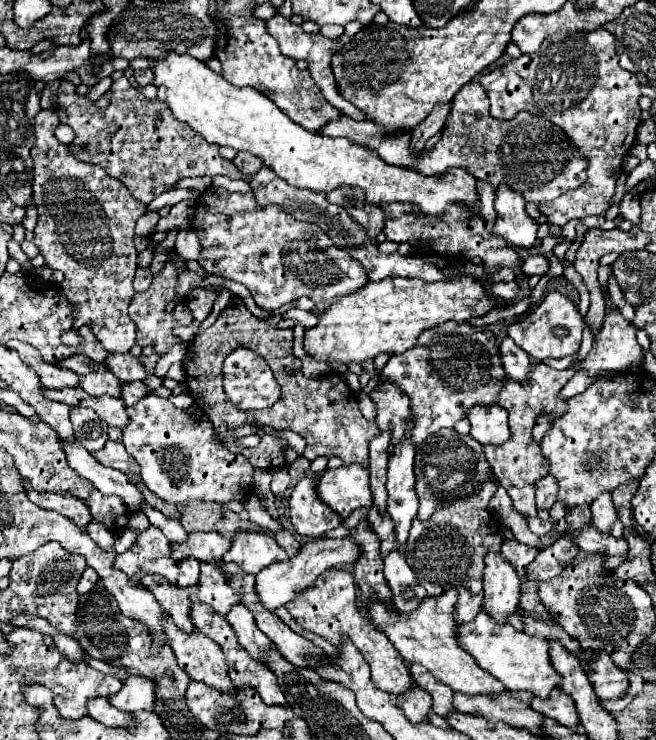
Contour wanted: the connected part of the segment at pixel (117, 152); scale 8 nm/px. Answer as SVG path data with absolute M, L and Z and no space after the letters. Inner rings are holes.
M124 76L112 84L112 102L106 110L100 110L86 96L78 96L74 84L62 82L56 114L62 124L68 124L76 132L76 140L70 144L74 156L82 162L102 166L144 204L172 190L184 176L228 176L232 180L246 180L230 160L218 154L220 148L216 144L208 144L188 124L176 120L164 102L144 98Z

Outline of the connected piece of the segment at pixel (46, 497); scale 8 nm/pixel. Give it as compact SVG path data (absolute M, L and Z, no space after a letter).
M24 482L24 488L26 488L26 492L28 492L30 502L34 502L36 506L40 506L40 508L44 508L44 510L60 512L62 516L70 518L70 520L76 522L78 526L84 526L84 528L86 528L88 522L92 520L92 516L90 516L90 512L88 512L88 506L86 506L80 498L76 498L76 496L72 496L72 494L68 494L68 492L64 492L64 494L38 492L38 490L32 488L30 482Z

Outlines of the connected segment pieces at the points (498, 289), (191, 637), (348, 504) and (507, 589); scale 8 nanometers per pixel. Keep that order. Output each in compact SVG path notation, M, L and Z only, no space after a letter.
M498 282L490 290L492 290L492 294L496 294L496 298L504 298L506 302L510 302L518 294L518 284L516 282Z
M170 616L162 620L162 630L168 638L170 648L176 654L178 666L192 680L216 686L218 690L228 690L232 694L234 684L228 678L228 664L224 652L214 640L210 640L202 632L182 632Z
M360 464L324 470L318 482L318 496L342 518L356 508L372 508L368 474L368 466Z
M488 550L484 562L484 610L496 622L506 622L518 610L520 578L512 564L496 550Z

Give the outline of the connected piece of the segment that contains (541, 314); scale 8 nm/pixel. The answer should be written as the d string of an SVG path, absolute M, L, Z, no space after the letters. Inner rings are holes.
M550 292L544 302L522 322L514 322L508 326L508 336L534 360L544 358L564 358L578 352L582 344L582 330L584 330L584 318L566 296L560 292Z

